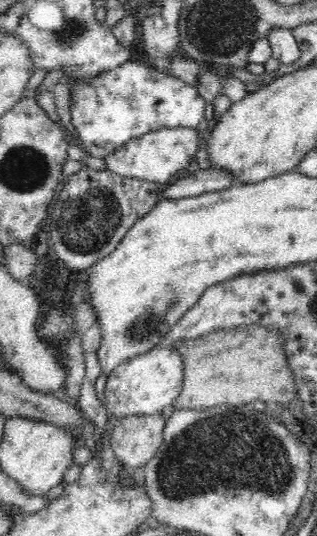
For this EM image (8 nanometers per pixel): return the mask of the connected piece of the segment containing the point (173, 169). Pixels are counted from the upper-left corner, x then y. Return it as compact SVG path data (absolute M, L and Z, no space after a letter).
M162 128L128 139L121 147L116 147L112 153L102 157L106 170L122 177L135 177L153 181L161 186L169 184L174 177L184 171L190 163L190 158L198 151L198 131L195 128Z

